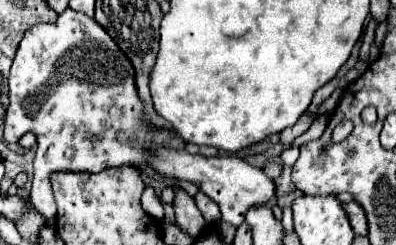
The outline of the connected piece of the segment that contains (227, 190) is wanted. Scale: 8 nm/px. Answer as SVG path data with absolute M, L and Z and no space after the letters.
M156 149L148 157L148 165L154 167L160 175L198 183L202 193L206 193L210 199L214 199L220 205L222 221L226 221L234 227L238 227L244 221L248 207L268 203L270 199L276 197L276 183L262 169L248 165L244 159L240 159L236 155L232 155L232 157L202 157L202 155L190 155L188 151Z

